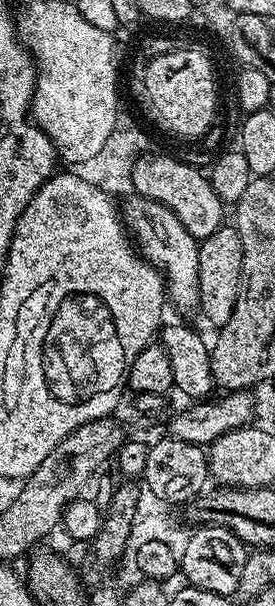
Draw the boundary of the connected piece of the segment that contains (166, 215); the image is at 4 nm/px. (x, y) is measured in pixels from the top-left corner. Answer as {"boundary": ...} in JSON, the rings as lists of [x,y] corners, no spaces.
{"boundary":[[[137,194],[127,195],[125,199],[127,200],[120,204],[122,223],[142,259],[149,260],[162,273],[169,303],[178,308],[197,309],[199,241],[188,234],[188,230],[184,230],[184,222],[180,222],[180,218],[176,218],[176,214],[172,214],[168,206]]]}

